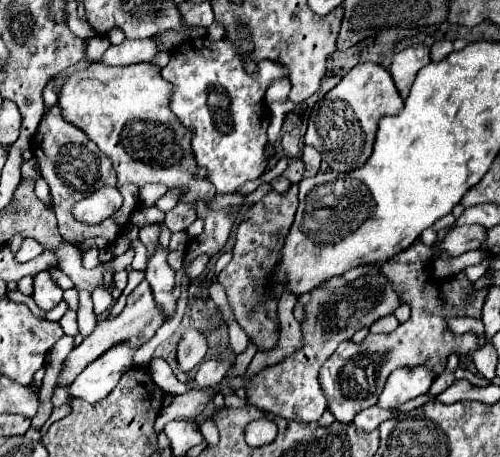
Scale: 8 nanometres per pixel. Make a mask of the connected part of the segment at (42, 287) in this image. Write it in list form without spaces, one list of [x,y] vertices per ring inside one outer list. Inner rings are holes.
[[[41,272],[35,276],[33,300],[43,312],[49,312],[51,308],[55,308],[63,300],[63,290],[53,282],[49,272]]]

